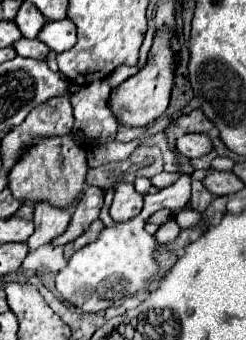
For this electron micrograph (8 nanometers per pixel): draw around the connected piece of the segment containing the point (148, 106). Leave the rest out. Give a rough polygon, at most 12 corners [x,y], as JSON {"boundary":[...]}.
{"boundary":[[163,26],[147,66],[113,88],[121,126],[149,126],[167,110],[175,72]]}

